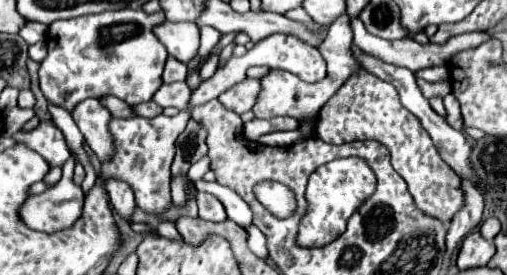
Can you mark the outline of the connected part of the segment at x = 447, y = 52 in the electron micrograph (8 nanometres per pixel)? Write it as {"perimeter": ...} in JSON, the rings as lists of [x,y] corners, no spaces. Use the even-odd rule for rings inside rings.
{"perimeter":[[[353,18],[351,20],[351,26],[353,26],[353,32],[355,32],[355,38],[353,42],[367,54],[375,56],[383,60],[383,62],[389,62],[389,64],[395,64],[395,66],[405,66],[413,72],[421,70],[421,68],[427,68],[427,66],[437,66],[437,64],[447,64],[449,58],[461,50],[467,50],[467,48],[473,48],[473,46],[479,46],[481,42],[489,40],[489,34],[485,32],[469,32],[469,34],[457,34],[453,38],[449,38],[445,44],[433,44],[433,42],[427,42],[427,44],[419,44],[415,42],[413,38],[403,38],[403,40],[397,40],[397,42],[389,42],[379,37],[369,34],[363,26],[363,22],[359,18]]]}

